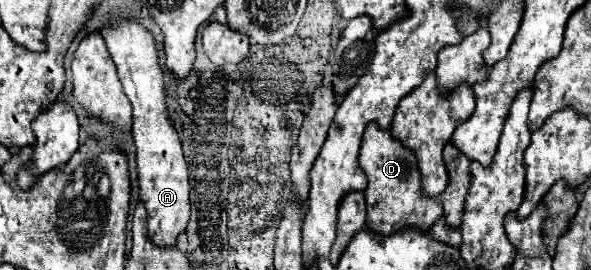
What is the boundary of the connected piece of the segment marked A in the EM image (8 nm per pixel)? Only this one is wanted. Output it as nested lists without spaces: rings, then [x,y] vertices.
[[[116,16],[114,26],[100,30],[106,40],[106,48],[116,64],[118,78],[122,82],[124,94],[132,104],[134,118],[134,144],[136,144],[136,164],[138,164],[138,186],[140,200],[146,204],[148,212],[148,236],[156,246],[174,246],[178,234],[186,228],[190,220],[188,206],[188,164],[182,154],[180,136],[168,116],[164,70],[158,64],[158,50],[154,36],[136,20]]]

